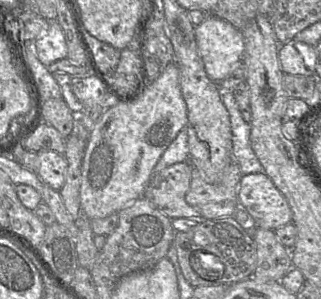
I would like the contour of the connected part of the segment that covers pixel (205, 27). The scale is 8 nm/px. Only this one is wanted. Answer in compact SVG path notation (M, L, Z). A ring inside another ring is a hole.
M208 16L195 28L195 37L199 55L208 77L216 82L223 81L244 57L244 38L241 30L231 23L216 16Z

